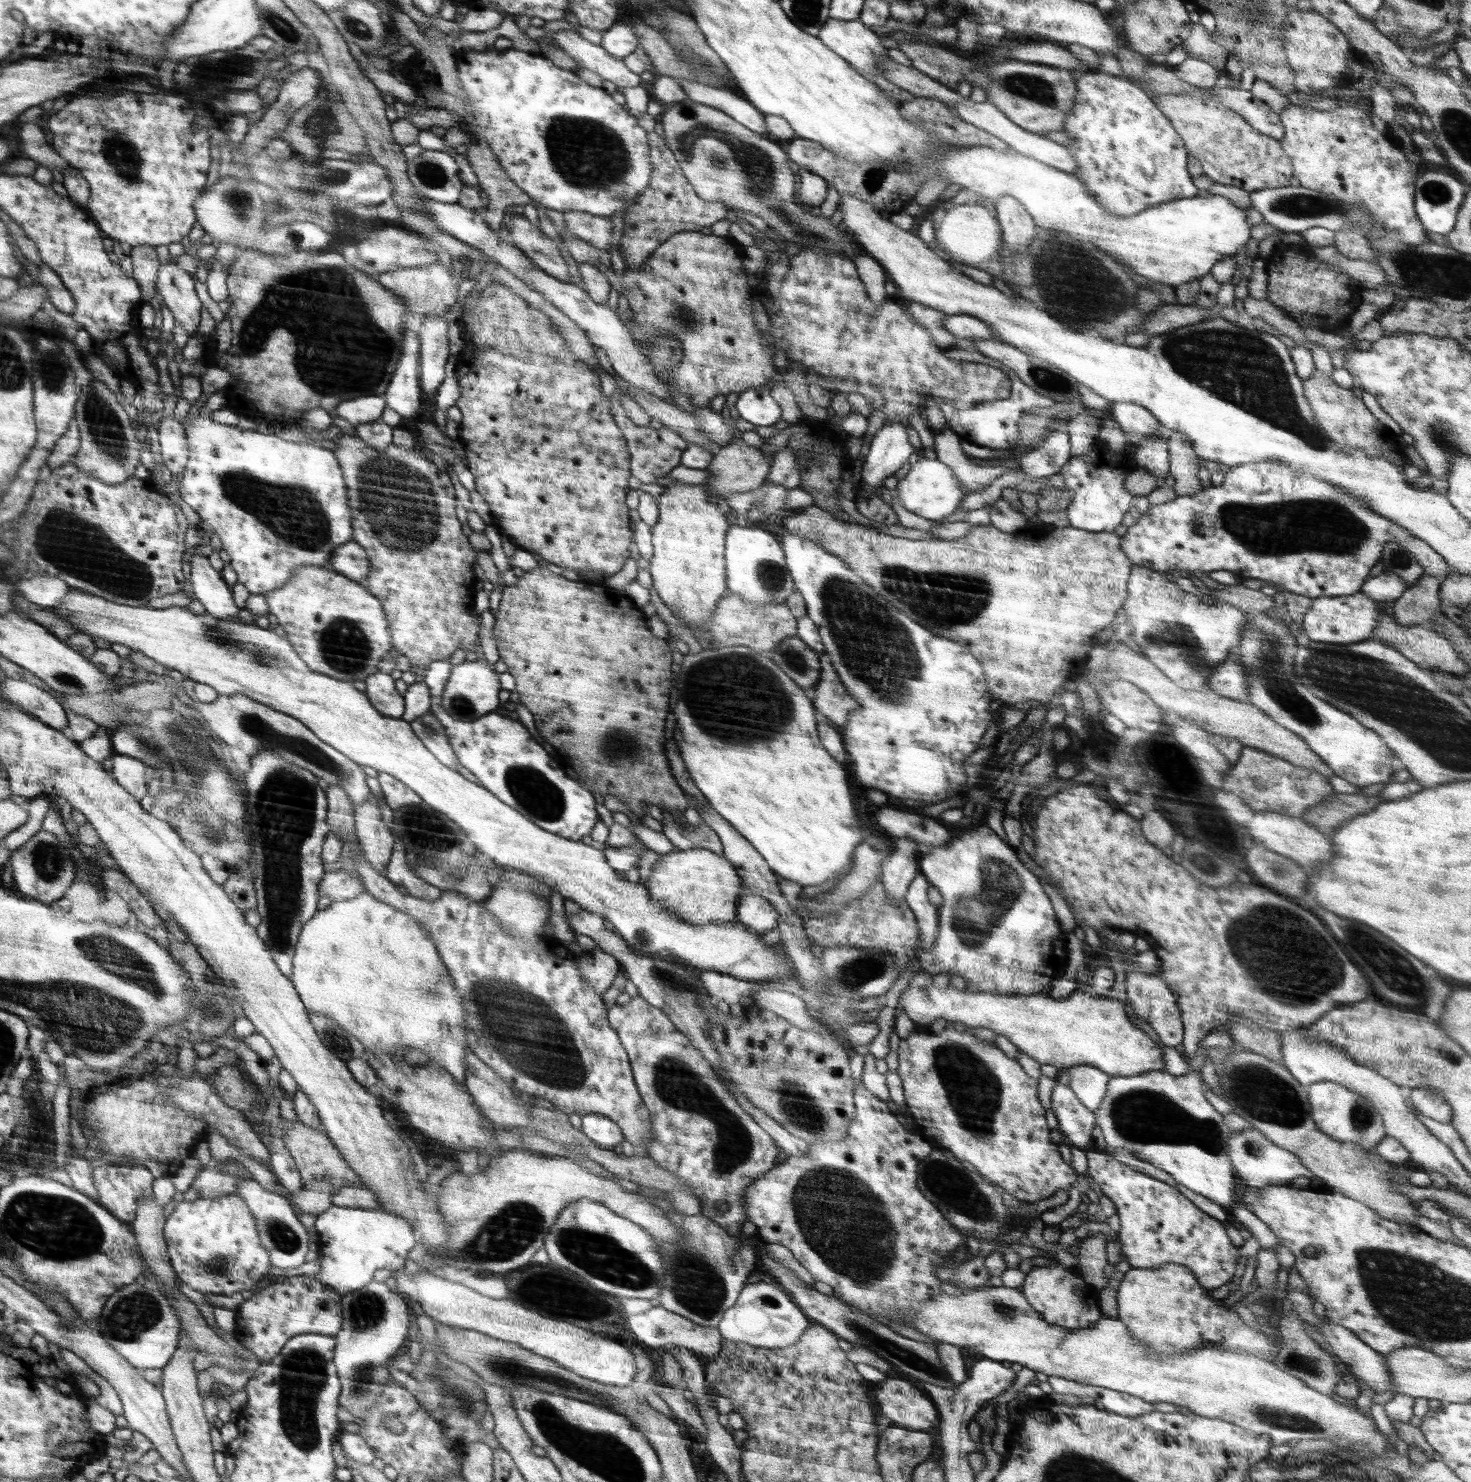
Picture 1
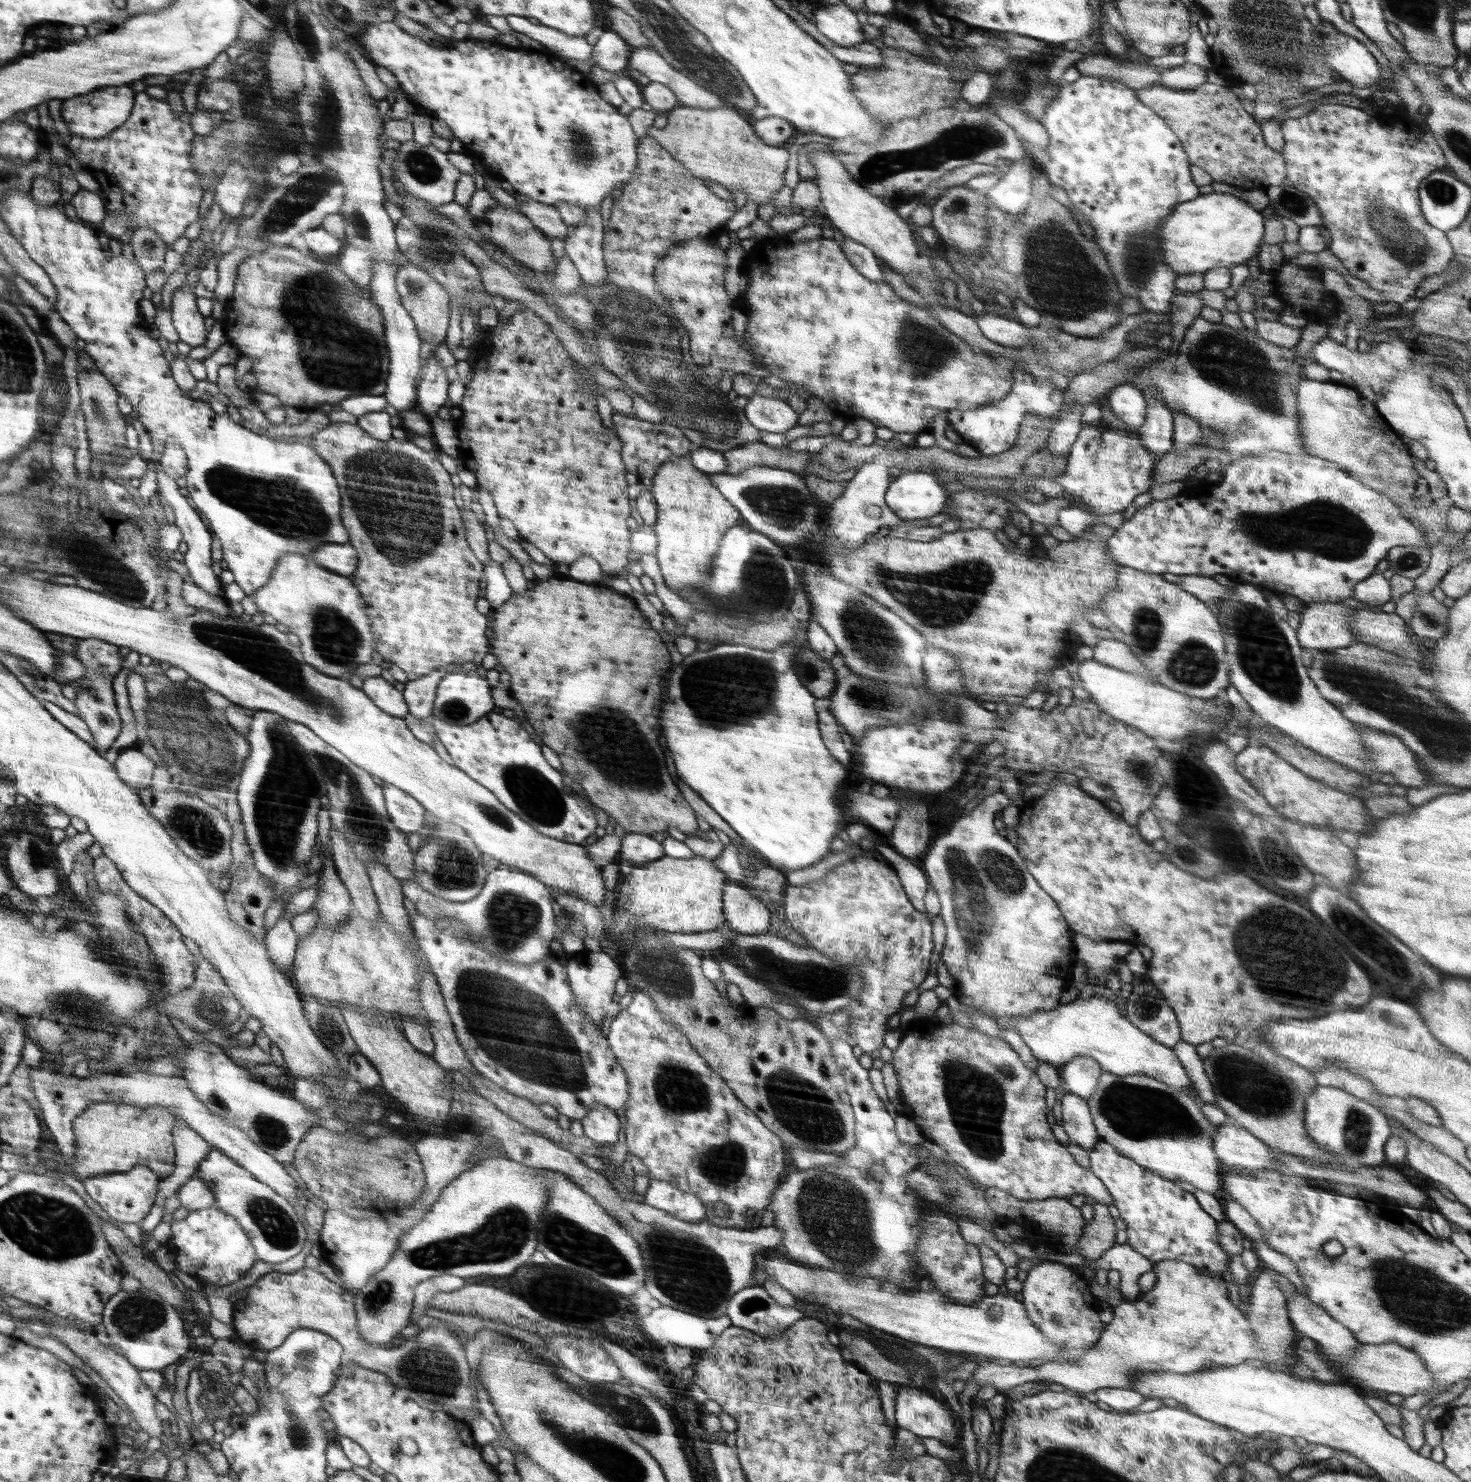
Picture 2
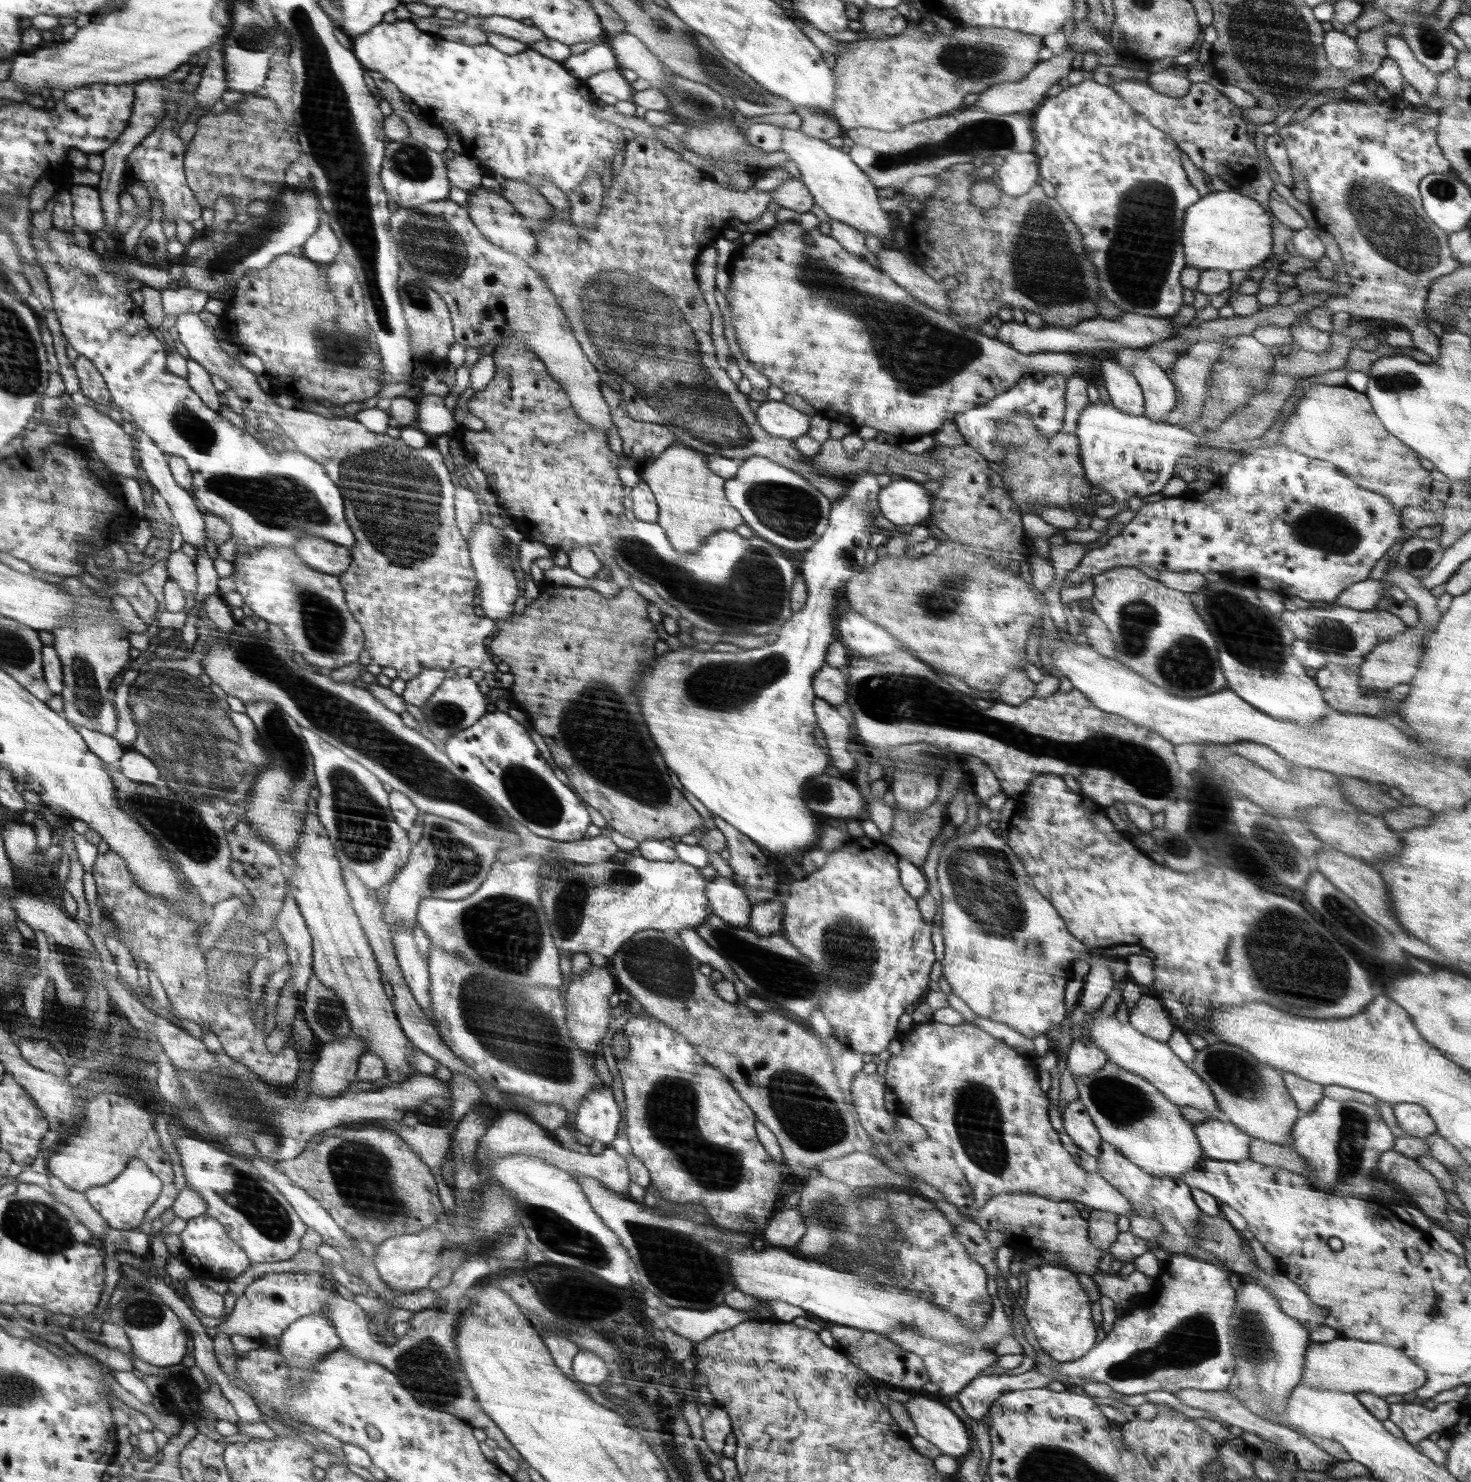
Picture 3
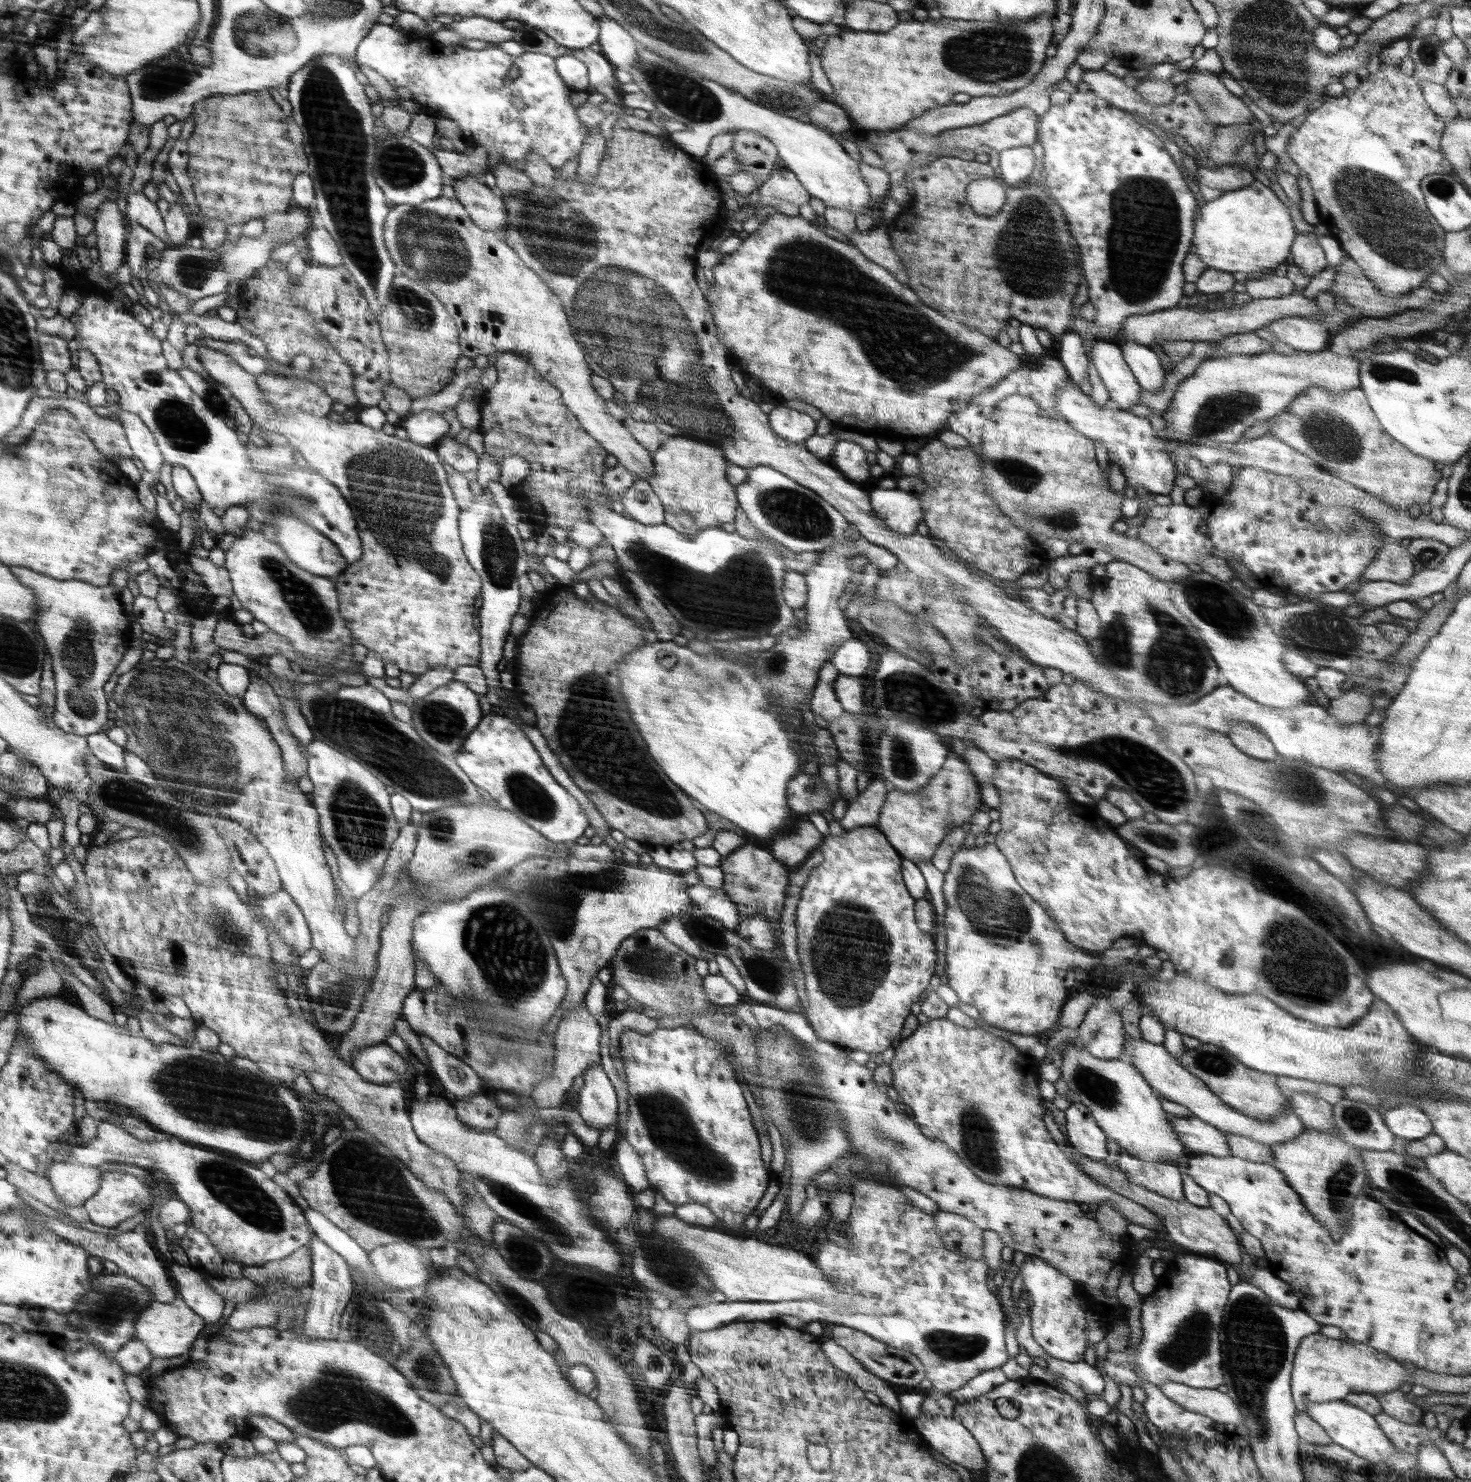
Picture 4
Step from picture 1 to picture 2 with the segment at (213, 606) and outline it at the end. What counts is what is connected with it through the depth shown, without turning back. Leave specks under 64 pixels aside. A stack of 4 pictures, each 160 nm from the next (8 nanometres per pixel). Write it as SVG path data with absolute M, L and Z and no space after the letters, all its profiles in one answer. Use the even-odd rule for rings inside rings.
M156 456L156 461L150 463L150 465L156 466L156 482L158 485L157 493L162 496L166 502L172 507L174 511L174 522L177 527L182 532L182 536L185 537L186 544L188 546L188 550L184 554L184 569L188 570L188 574L190 576L190 581L194 582L196 586L199 586L203 591L210 593L211 595L217 596L219 599L224 599L222 596L224 584L214 573L212 569L213 560L211 559L211 540L212 540L212 532L208 527L208 523L205 519L200 515L193 506L188 503L188 498L182 496L180 494L180 487L176 485L176 479L168 476L165 473L165 470L162 468L161 462L159 461L159 457Z

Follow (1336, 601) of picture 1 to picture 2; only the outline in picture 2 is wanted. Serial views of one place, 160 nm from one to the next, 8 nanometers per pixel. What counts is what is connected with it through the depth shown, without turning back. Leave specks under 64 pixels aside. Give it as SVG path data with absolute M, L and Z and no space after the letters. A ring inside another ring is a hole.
M1310 604L1304 612L1297 630L1298 643L1312 656L1322 654L1330 648L1346 648L1356 641L1347 618L1357 609L1334 604Z

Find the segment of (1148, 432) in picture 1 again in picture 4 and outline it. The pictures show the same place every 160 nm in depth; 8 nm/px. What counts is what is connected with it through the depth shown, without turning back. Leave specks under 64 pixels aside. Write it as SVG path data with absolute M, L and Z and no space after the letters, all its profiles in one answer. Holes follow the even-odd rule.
M1095 340L1091 350L1092 364L1110 393L1110 400L1126 410L1140 404L1142 390L1124 361L1121 347L1114 342Z

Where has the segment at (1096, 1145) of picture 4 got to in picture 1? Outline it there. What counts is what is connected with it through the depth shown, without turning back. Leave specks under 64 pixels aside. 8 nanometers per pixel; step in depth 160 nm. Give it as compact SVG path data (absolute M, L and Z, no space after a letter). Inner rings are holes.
M1057 1080L1052 1091L1051 1109L1055 1112L1058 1120L1059 1131L1067 1137L1067 1142L1071 1146L1084 1149L1087 1144L1090 1144L1090 1141L1093 1140L1092 1131L1096 1126L1095 1114L1079 1101L1079 1098L1069 1086L1062 1085Z

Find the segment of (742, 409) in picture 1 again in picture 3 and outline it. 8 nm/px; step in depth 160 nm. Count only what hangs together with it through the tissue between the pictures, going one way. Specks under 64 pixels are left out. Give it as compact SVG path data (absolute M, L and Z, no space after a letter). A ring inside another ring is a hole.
M765 401L755 416L762 430L782 439L805 436L810 429L811 417L784 402Z

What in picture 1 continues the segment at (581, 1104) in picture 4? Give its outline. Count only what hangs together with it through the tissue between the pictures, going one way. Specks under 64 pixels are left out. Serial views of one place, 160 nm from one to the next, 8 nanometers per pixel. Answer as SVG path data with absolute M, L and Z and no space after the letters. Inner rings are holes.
M586 1114L582 1117L580 1130L603 1149L612 1150L612 1146L616 1146L624 1140L621 1127L617 1125L617 1122L602 1114Z

